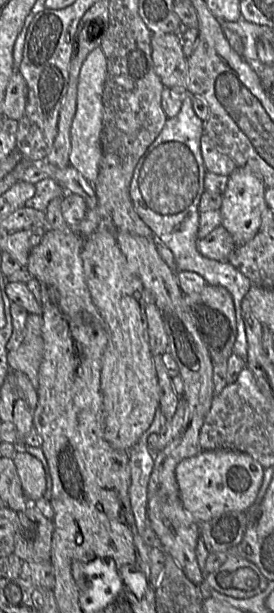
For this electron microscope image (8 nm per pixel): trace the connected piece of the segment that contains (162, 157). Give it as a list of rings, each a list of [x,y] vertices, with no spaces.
[[[188,92],[188,95],[183,99],[178,115],[168,118],[161,133],[139,159],[132,176],[129,192],[134,209],[139,217],[151,229],[158,243],[164,244],[173,253],[178,271],[195,272],[202,276],[207,284],[222,286],[230,292],[235,303],[237,323],[234,353],[246,362],[248,342],[245,323],[241,315],[241,303],[253,284],[227,261],[216,261],[207,258],[197,249],[200,221],[199,203],[202,194],[205,192],[204,179],[207,172],[201,151],[201,137],[204,132],[204,121],[196,115],[192,105],[192,95]]]

